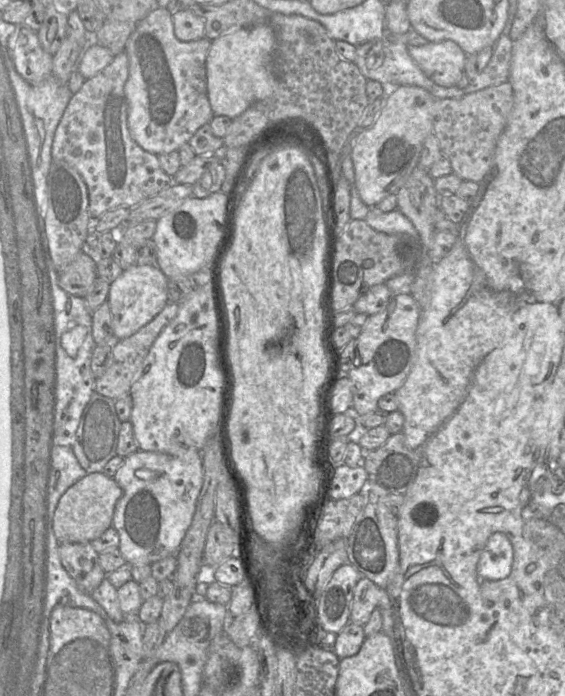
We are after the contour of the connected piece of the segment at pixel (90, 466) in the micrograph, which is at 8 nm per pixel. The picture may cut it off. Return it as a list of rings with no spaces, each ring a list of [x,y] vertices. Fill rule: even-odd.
[[[95,391],[83,410],[71,448],[79,464],[87,473],[102,472],[104,466],[117,455],[121,422],[114,403],[115,400]]]

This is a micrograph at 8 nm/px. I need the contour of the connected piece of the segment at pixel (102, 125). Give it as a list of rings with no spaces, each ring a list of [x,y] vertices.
[[[124,50],[114,56],[111,63],[100,73],[86,79],[79,91],[72,93],[54,136],[52,158],[54,161],[67,162],[79,172],[87,185],[89,212],[94,218],[118,207],[134,207],[174,184],[173,177],[160,167],[158,156],[142,149],[131,136],[125,97],[128,72],[128,54]]]

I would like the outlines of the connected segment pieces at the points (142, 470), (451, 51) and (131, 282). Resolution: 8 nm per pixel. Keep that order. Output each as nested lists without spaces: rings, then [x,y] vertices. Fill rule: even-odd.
[[[187,449],[183,454],[169,455],[138,450],[124,458],[123,464],[113,479],[122,489],[122,496],[115,506],[112,527],[119,534],[118,550],[127,561],[128,567],[152,565],[167,556],[177,555],[191,526],[197,499],[204,482],[202,451]]]
[[[454,41],[409,46],[408,52],[425,75],[439,86],[454,86],[462,77],[466,54]]]
[[[135,264],[122,271],[110,284],[106,300],[113,319],[117,340],[125,339],[149,323],[168,303],[168,278],[152,265]]]

